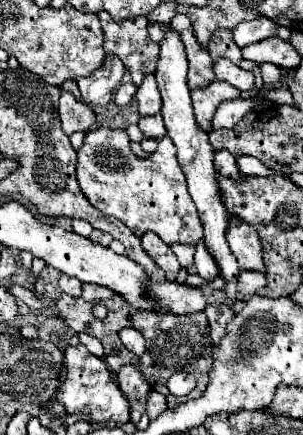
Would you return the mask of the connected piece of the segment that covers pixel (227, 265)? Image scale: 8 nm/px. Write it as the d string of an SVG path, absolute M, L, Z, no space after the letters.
M169 31L165 35L165 39L161 41L161 57L157 63L157 83L159 83L159 91L163 97L163 109L161 115L165 119L165 127L167 127L167 135L173 139L175 147L177 147L177 159L179 165L185 171L187 177L187 185L189 185L189 195L193 197L193 203L199 211L201 223L205 227L205 247L211 253L211 257L217 261L221 277L225 279L225 293L227 293L227 301L229 305L233 305L235 299L235 287L237 287L237 275L239 275L239 265L235 263L235 255L231 255L231 249L227 247L227 239L225 239L225 229L229 223L229 211L223 203L223 195L219 189L219 173L215 169L213 163L213 147L209 143L207 133L197 125L195 121L195 113L193 113L193 105L191 105L191 97L189 97L189 85L187 85L187 57L185 57L185 47L179 39L179 35L175 35L173 31Z

